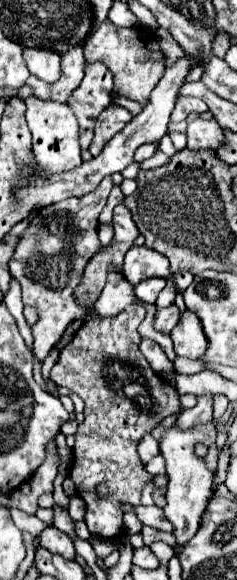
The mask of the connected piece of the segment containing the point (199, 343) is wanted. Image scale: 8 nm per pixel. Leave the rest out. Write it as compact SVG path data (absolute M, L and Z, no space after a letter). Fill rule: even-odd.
M182 312L182 320L170 336L174 340L174 350L178 356L200 358L208 350L208 340L204 336L200 318L192 312Z

